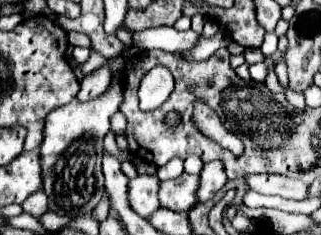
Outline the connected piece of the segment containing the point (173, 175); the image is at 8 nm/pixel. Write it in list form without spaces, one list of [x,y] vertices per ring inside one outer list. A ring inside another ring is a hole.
[[[179,157],[171,159],[167,165],[163,165],[163,167],[157,169],[157,177],[159,177],[161,181],[177,179],[177,177],[181,177],[181,173],[183,173],[183,159],[179,159]]]

